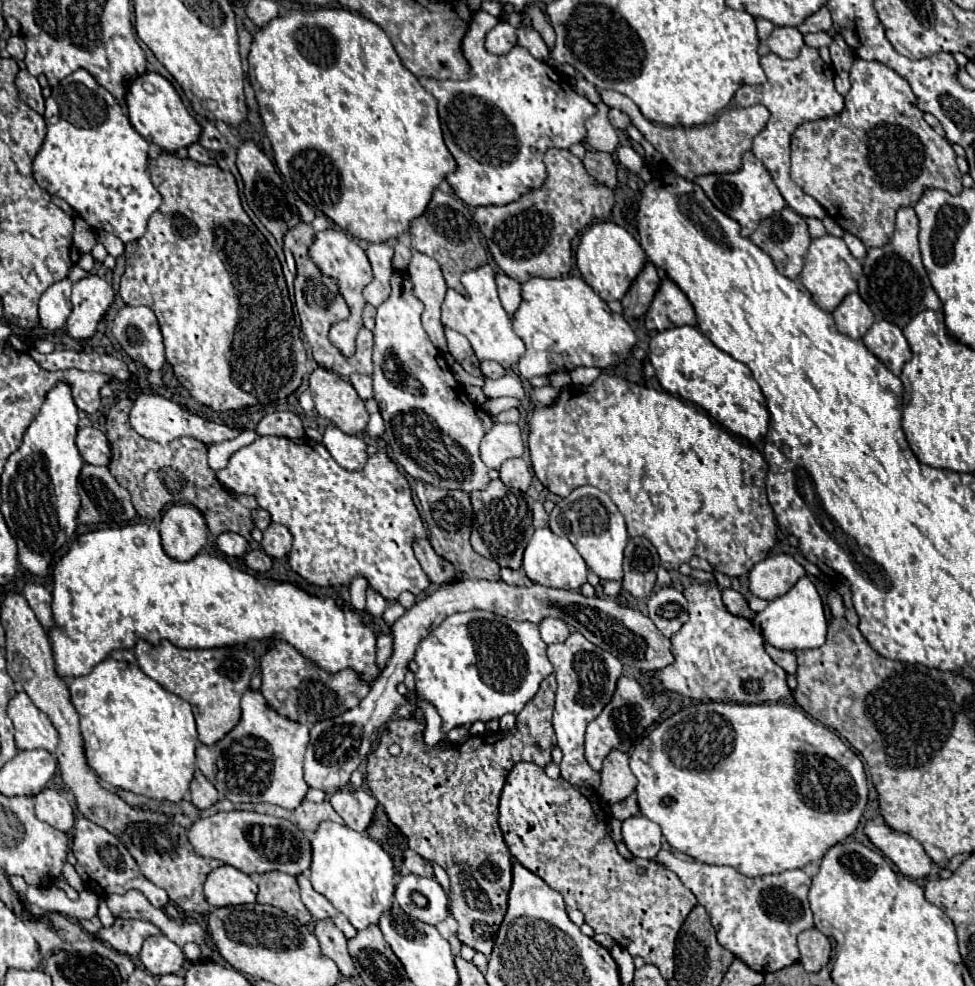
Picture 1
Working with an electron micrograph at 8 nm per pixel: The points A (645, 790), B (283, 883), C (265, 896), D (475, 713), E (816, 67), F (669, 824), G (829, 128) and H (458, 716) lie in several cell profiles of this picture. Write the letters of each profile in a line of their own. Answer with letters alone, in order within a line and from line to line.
A F
B C
D H
E
G

